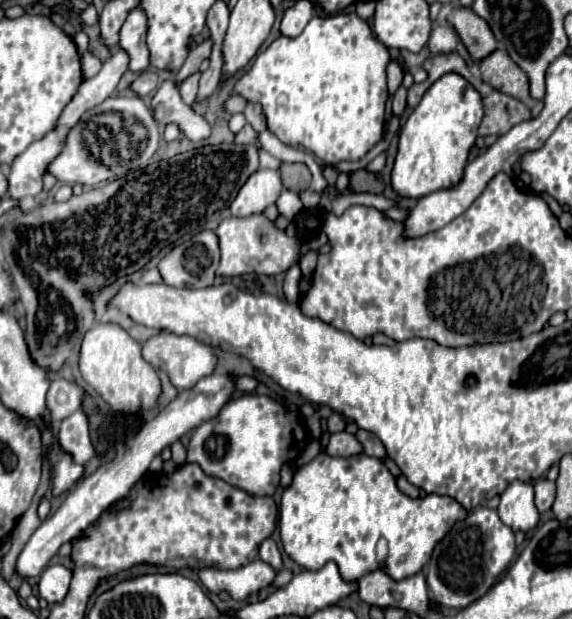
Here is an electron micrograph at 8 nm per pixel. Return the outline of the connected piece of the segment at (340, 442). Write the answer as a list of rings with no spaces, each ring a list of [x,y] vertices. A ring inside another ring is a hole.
[[[349,432],[331,434],[329,444],[327,444],[329,456],[353,456],[353,454],[361,454],[361,452],[363,452],[363,448],[361,448],[359,440],[355,440],[353,434],[349,434]]]

